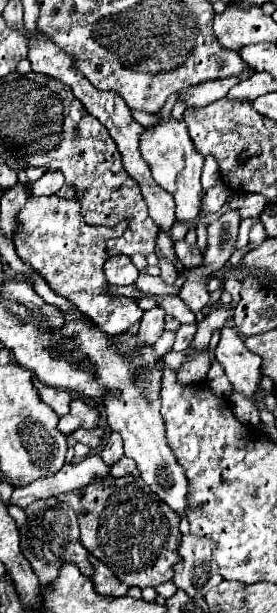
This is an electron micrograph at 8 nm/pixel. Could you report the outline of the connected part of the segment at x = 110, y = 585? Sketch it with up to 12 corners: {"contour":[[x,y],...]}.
{"contour":[[101,561],[95,567],[93,585],[99,595],[125,597],[129,587],[117,581]]}

